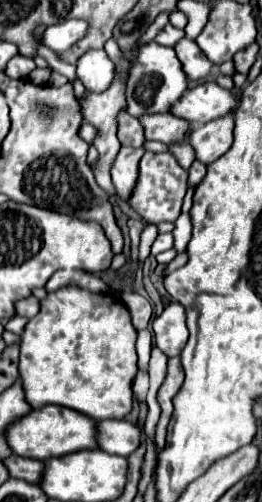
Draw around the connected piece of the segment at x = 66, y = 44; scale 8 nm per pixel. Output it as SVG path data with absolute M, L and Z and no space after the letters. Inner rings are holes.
M64 20L60 24L50 26L44 32L42 44L48 46L50 50L62 54L62 52L70 50L78 40L82 40L86 36L88 28L90 28L90 24L86 20Z

